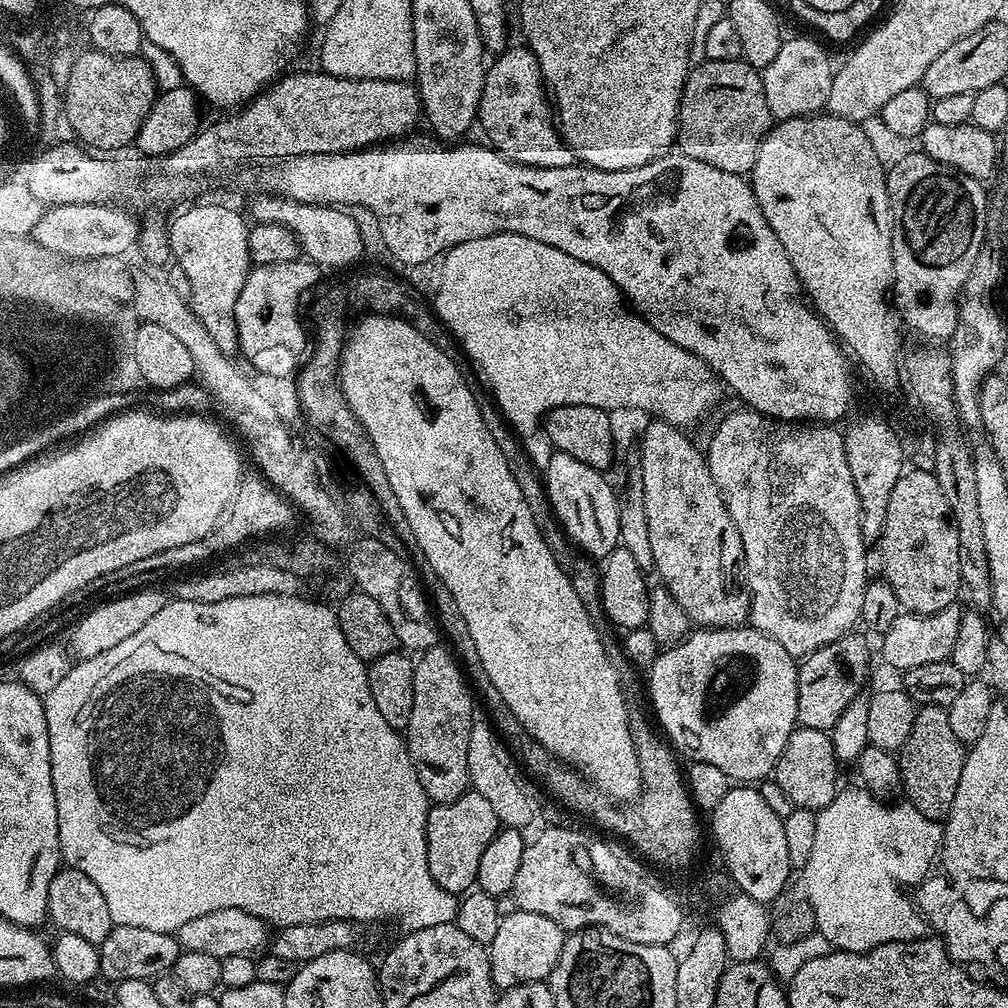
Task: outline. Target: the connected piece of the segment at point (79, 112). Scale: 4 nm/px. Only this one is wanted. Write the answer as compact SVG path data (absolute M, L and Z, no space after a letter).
M87 50L79 53L70 70L69 81L62 90L64 116L81 145L100 154L112 154L131 145L140 133L146 114L158 95L151 66L140 54L111 56L105 52Z

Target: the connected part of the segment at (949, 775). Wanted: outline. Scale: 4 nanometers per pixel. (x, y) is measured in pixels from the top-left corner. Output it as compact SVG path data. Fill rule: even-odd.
M923 705L914 718L914 730L910 730L910 738L906 738L903 748L898 752L900 777L904 783L902 792L907 803L926 814L926 818L947 821L954 806L954 794L958 794L958 778L962 778L965 755L966 745L954 738L954 730L950 730L947 708Z

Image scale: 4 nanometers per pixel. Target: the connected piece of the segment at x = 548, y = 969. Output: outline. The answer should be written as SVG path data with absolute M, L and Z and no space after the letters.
M518 910L509 916L500 917L498 934L494 934L494 942L487 945L492 981L497 989L507 990L535 980L547 981L558 962L558 954L562 954L565 935L565 929L558 927L553 920L542 914Z

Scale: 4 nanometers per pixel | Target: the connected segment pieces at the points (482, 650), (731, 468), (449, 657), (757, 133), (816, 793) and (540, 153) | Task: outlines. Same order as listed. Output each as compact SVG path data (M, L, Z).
M364 314L364 317L351 329L339 364L339 384L350 410L353 411L358 423L365 428L370 442L374 444L377 458L381 460L383 469L386 470L391 489L402 506L402 514L410 522L410 530L414 532L418 546L425 554L426 562L431 575L437 576L450 590L454 602L458 602L458 610L466 618L466 626L470 630L470 638L474 638L474 646L478 650L478 658L490 678L494 682L494 690L502 694L502 702L510 706L510 714L518 718L518 722L539 742L547 752L555 756L557 760L568 765L581 777L587 778L605 797L617 802L632 802L640 795L642 778L638 766L638 754L632 737L632 726L624 689L620 687L620 673L617 672L615 664L608 656L608 649L602 634L596 629L596 624L590 618L582 601L575 593L570 578L560 569L554 555L550 552L550 546L542 540L542 534L538 532L534 524L534 516L526 506L526 499L522 498L522 491L518 488L518 482L514 482L514 474L506 466L506 458L502 450L498 450L498 442L494 442L494 434L486 430L486 422L480 413L481 401L476 400L472 388L468 385L466 377L460 373L458 365L452 361L453 357L443 352L437 346L422 336L416 329L415 324L401 318L399 315L377 315Z
M740 410L732 412L716 428L712 442L706 447L710 474L714 474L714 482L718 482L718 490L726 502L726 510L730 518L734 518L734 526L738 526L738 534L744 547L744 570L748 592L752 596L750 602L750 624L762 634L777 640L793 658L809 656L814 650L848 635L857 627L862 606L864 585L870 579L868 564L864 561L866 541L862 538L862 522L858 506L858 490L854 490L854 478L850 478L850 462L846 462L846 446L844 432L836 426L813 426L808 422L789 422L775 420L773 416L763 416L761 412Z
M435 646L419 653L414 670L414 710L410 710L410 722L406 729L408 753L418 770L418 782L426 790L433 805L454 802L463 792L469 791L466 750L470 750L470 730L474 713L472 713L472 696L469 681L458 663L457 657L447 647Z
M742 58L739 60L704 60L697 63L695 67L688 73L688 81L684 83L682 90L682 98L680 99L680 119L676 126L676 144L679 151L690 158L698 158L698 162L706 162L706 166L714 166L714 170L726 170L735 176L744 176L751 173L752 167L756 164L758 158L758 150L760 143L767 136L768 131L773 126L772 115L770 114L770 106L766 106L766 90L761 73L755 68L751 68Z
M797 726L786 742L786 750L782 750L778 758L774 769L775 781L778 786L782 786L786 798L790 798L795 807L819 810L830 806L830 802L834 802L836 797L836 767L838 761L831 735L822 730Z
M509 47L487 65L484 89L478 113L479 127L484 127L487 143L515 164L531 168L557 168L570 166L574 157L554 119L550 93L540 73L538 58L531 48Z

